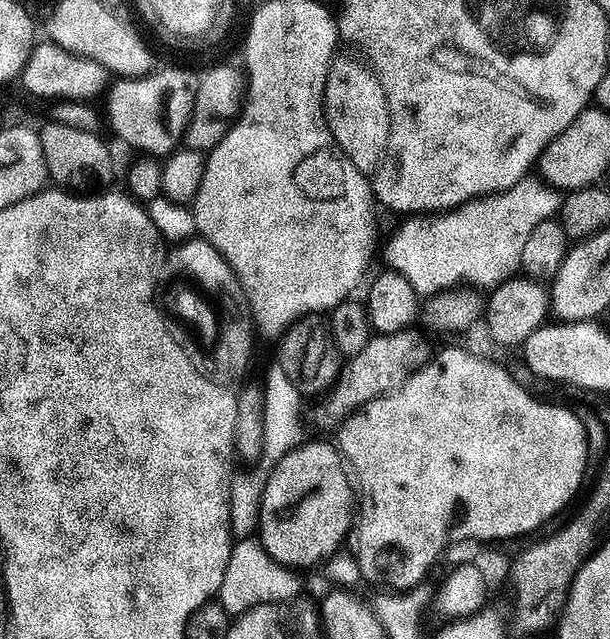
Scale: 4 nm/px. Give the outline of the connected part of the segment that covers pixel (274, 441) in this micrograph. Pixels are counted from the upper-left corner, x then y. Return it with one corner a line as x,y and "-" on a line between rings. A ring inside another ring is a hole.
277,363
271,365
266,375
265,388
262,389
262,422
264,423
264,445
260,451
262,461
257,460
256,467
250,471
235,474
233,487
230,489
230,525
234,535
240,539
249,536
257,528
258,511
261,508
269,473
283,455
297,448
303,440
301,421
303,396
289,379
282,365

